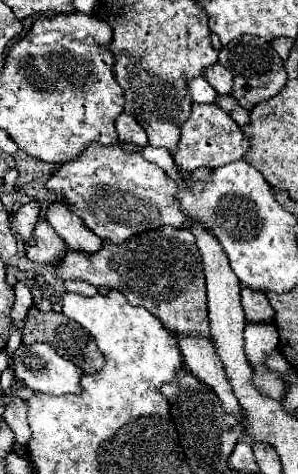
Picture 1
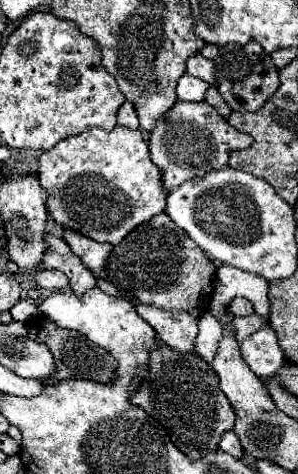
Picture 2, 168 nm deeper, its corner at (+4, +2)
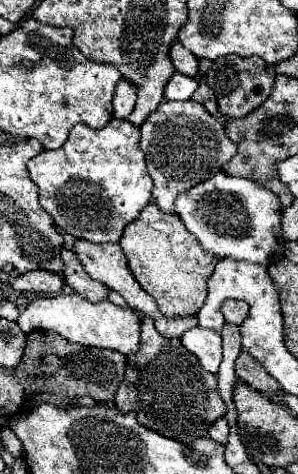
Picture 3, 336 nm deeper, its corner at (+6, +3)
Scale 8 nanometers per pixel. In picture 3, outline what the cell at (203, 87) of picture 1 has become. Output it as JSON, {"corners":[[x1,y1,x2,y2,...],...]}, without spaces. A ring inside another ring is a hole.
{"corners":[[173,73,173,77,165,85,163,97,167,101,185,101,185,99,191,99,195,89,197,89,197,79,185,77,181,73]]}

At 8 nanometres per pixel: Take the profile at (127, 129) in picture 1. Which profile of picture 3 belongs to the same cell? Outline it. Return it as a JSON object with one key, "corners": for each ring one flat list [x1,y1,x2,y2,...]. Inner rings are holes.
{"corners":[[121,79,117,83,117,89,115,89,115,95,113,95,113,109,115,109,115,117,117,119,125,119,133,107,135,107,135,101,137,101,137,87,127,81,127,79]]}

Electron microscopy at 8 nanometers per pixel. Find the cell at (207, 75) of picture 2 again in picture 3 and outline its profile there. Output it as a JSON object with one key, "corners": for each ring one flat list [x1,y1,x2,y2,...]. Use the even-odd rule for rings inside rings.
{"corners":[[173,41,171,47,169,47,169,57,175,65,175,69,181,73,181,75,187,75,187,77,197,77,197,59,191,51,187,51,185,47,181,47,179,41]]}

